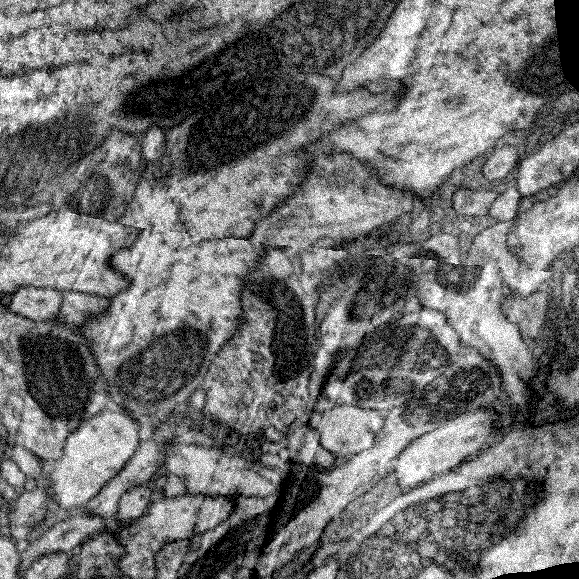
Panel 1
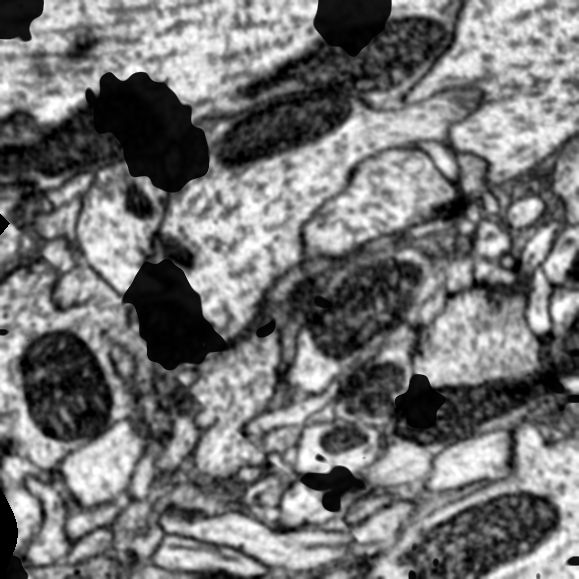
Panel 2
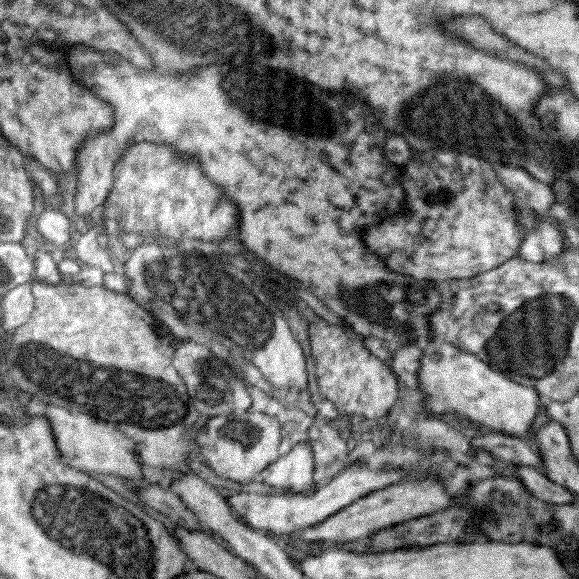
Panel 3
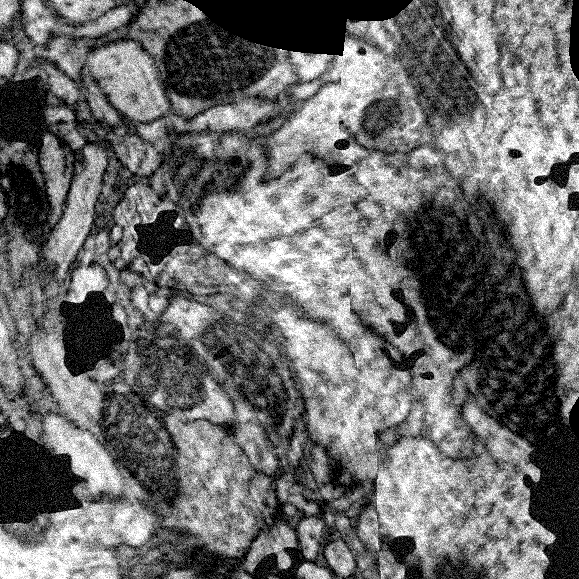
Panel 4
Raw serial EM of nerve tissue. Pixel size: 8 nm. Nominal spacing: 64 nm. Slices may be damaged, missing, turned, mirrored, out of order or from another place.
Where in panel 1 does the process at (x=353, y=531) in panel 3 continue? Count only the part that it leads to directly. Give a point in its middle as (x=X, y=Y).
(x=168, y=520)

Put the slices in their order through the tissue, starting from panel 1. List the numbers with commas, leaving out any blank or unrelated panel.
1, 4, 2, 3

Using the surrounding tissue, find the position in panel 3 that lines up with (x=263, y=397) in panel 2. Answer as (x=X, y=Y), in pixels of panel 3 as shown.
(x=319, y=377)

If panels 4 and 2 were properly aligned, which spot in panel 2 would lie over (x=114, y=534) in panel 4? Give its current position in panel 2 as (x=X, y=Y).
(x=527, y=445)

